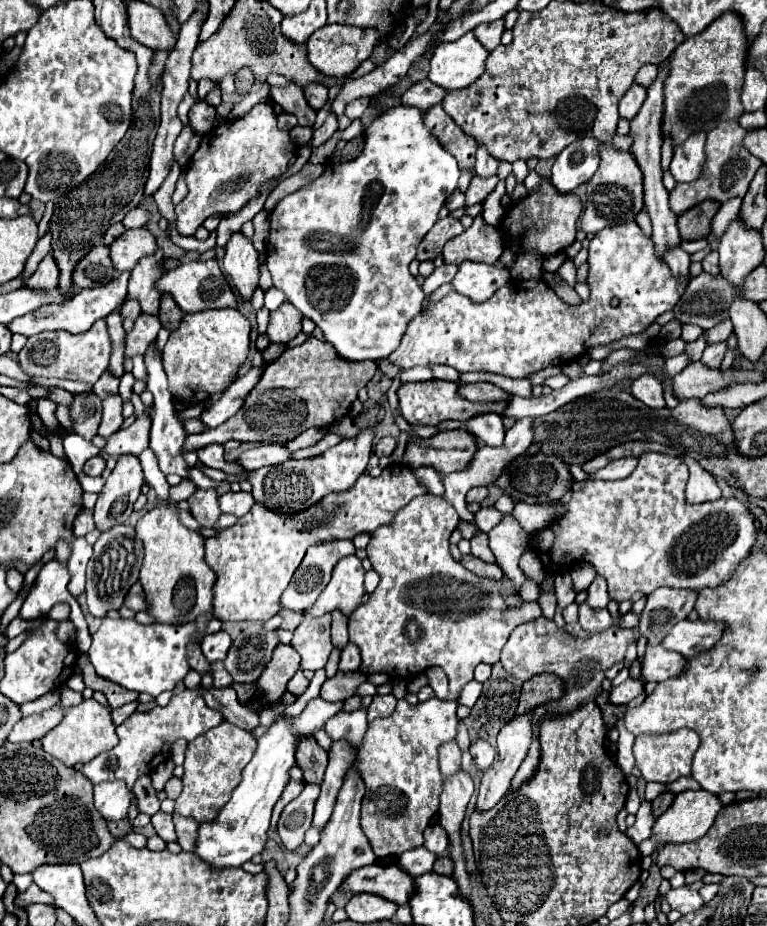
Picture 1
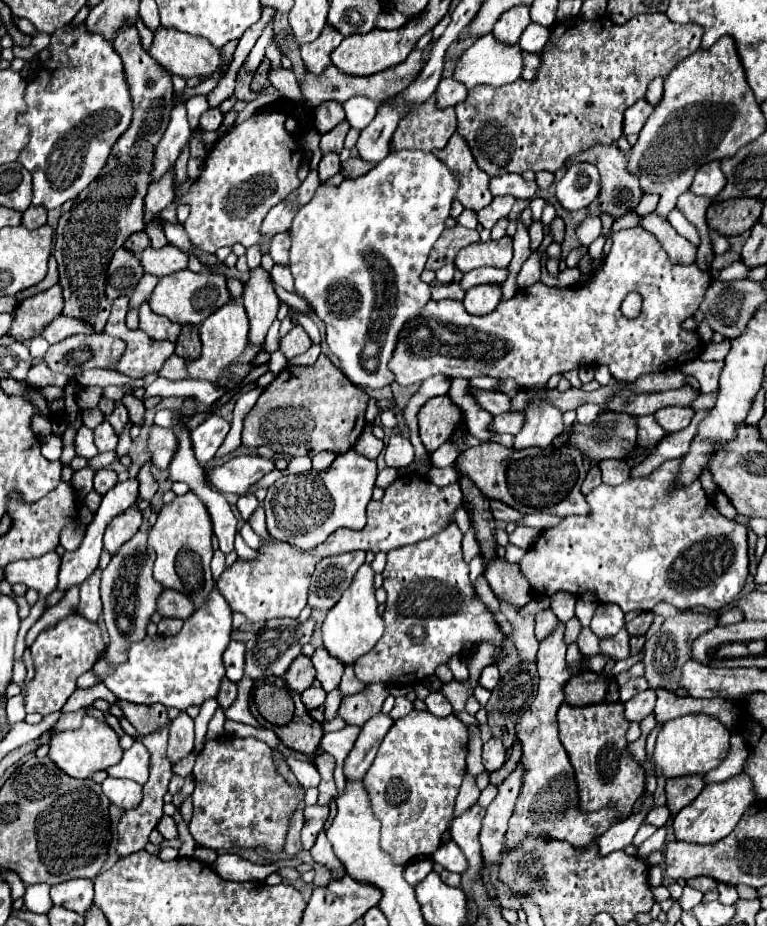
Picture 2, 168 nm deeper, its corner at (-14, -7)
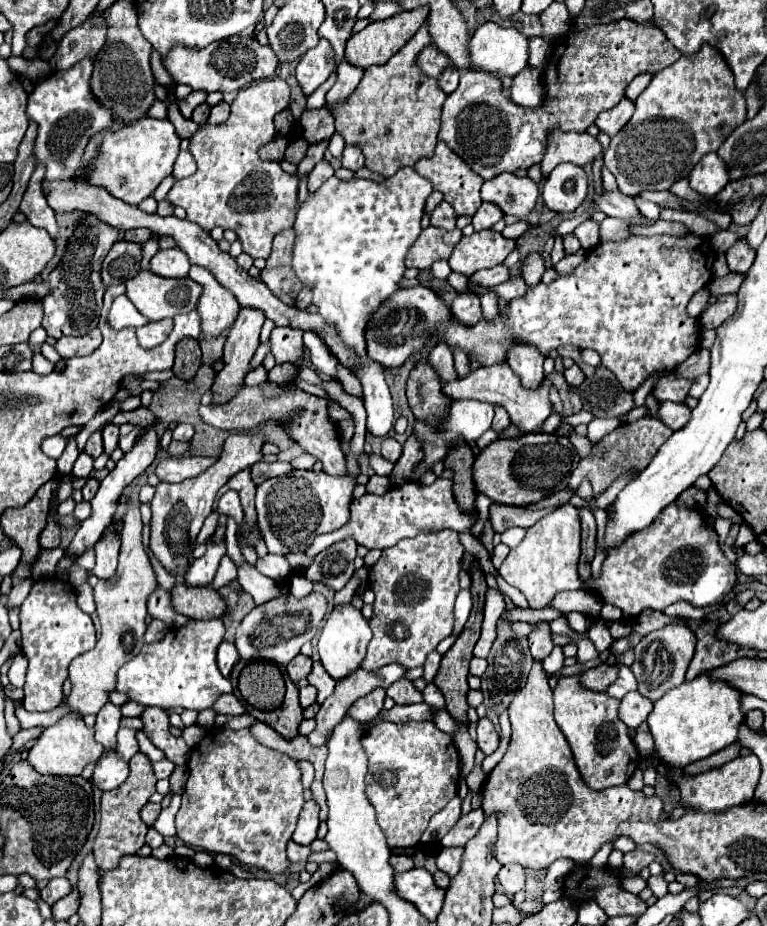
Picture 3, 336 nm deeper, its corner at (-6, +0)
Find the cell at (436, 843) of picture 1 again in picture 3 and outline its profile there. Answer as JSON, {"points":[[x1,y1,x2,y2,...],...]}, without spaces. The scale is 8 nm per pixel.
{"points":[[442,848,436,856,436,864,438,870,442,870,444,874,448,874,450,878,454,878,460,872,460,862,462,862,462,854,464,848]]}

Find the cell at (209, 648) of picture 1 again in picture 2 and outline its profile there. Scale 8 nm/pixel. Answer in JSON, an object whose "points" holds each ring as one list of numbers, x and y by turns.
{"points":[[230,641,228,649,224,651,224,667,226,667,226,677,230,681,240,681,244,675,244,643,240,641]]}

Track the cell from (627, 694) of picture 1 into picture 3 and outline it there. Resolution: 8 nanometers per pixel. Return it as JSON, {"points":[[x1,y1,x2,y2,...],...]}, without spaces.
{"points":[[630,692,628,696,624,696,622,704,618,708,620,720,632,730,636,730,640,726,640,722,644,722,648,718,650,712,652,712,652,702,638,692]]}

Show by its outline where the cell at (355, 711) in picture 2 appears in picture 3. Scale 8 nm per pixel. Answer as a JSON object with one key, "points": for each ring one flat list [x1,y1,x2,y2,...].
{"points":[[376,688,376,690,372,690,372,694,356,700,352,704,352,708,348,710,348,716,356,718,358,722,372,722,380,714,380,710,384,706,384,698,386,698,386,690]]}

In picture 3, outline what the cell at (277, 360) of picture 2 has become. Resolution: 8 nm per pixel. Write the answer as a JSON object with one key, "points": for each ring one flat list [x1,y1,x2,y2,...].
{"points":[[263,364,259,365,257,368,252,369,244,379,246,386,256,386,265,381,267,381,267,375]]}

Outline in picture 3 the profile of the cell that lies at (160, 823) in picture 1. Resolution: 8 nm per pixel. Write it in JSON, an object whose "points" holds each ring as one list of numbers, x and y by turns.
{"points":[[148,802,148,804,140,810,140,818,142,818,148,826,152,826,152,824,154,824,154,820,158,818,160,810,162,810,162,806,160,806,160,804,152,804,152,802]]}

